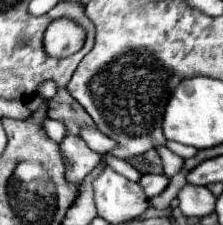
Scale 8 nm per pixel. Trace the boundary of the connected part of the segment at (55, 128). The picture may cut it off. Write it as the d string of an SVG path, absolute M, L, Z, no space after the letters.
M47 118L47 122L43 122L43 128L47 132L47 136L55 142L61 142L63 136L65 136L65 124L61 120L51 120Z

